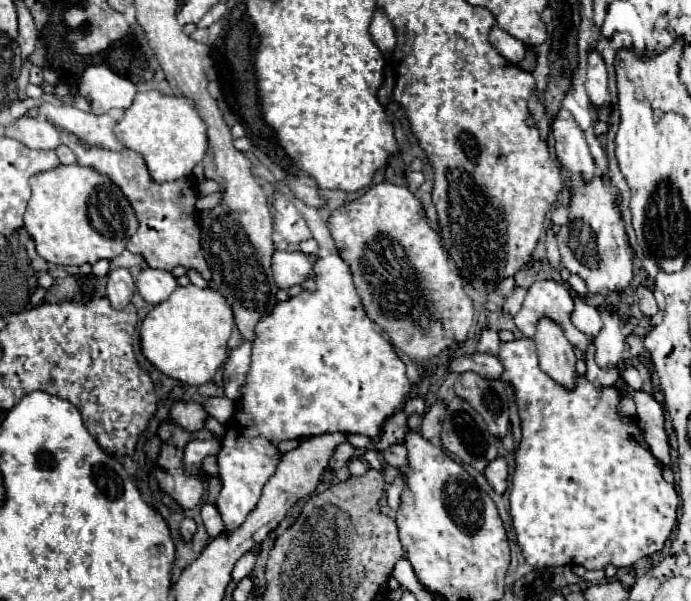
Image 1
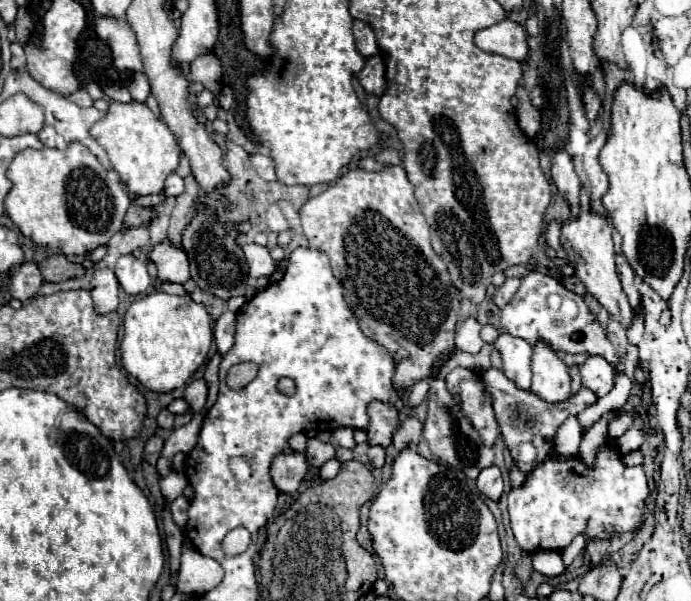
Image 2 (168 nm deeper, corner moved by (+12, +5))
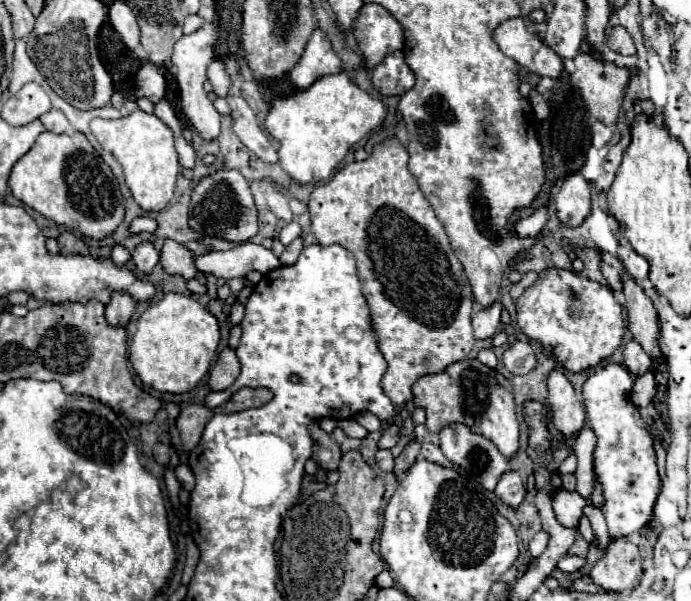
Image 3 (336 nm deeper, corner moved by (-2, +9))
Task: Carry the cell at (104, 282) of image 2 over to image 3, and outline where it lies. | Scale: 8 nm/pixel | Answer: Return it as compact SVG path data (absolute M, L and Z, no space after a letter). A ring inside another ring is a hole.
M113 293L111 303L105 307L105 319L113 327L127 327L135 311L135 303L127 293Z

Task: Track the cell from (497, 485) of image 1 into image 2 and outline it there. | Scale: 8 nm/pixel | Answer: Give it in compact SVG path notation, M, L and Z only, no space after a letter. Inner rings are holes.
M497 465L485 467L481 469L479 477L477 477L477 487L481 493L485 493L489 499L499 501L499 497L503 495L503 479L501 479L501 471Z

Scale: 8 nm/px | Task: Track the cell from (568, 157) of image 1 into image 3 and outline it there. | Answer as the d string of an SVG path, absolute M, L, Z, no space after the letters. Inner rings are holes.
M581 173L569 175L555 195L557 219L567 227L579 227L591 211L591 189Z

